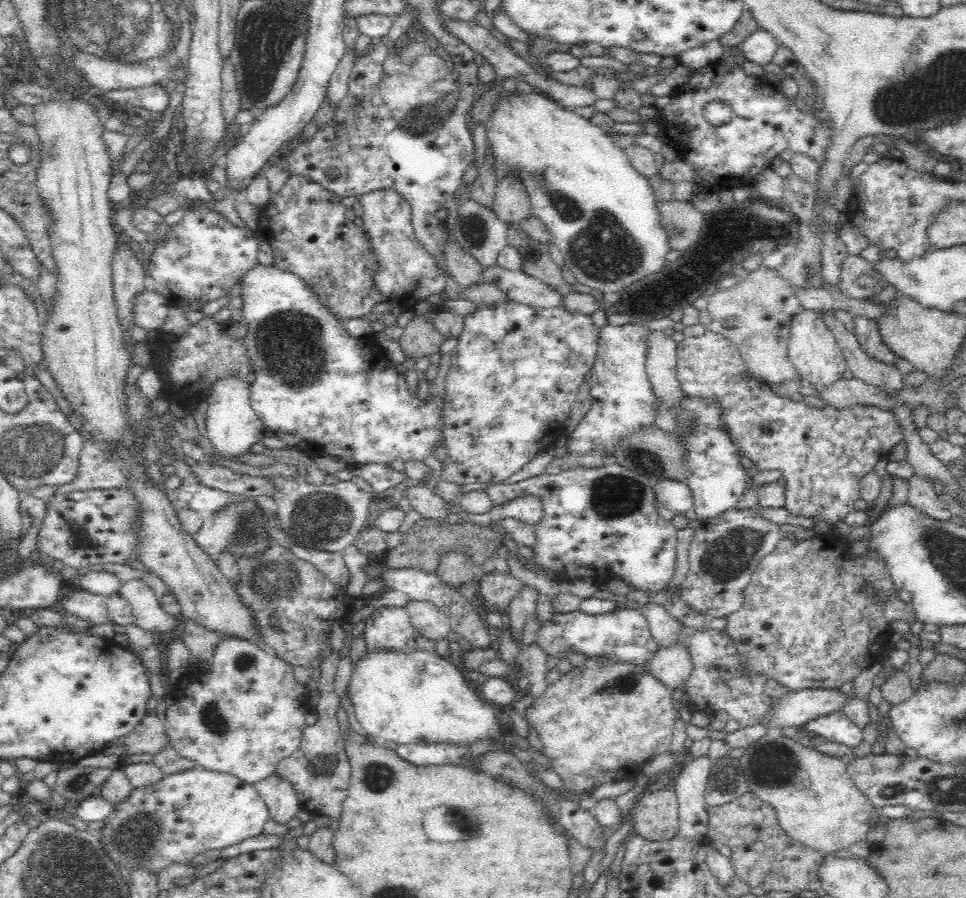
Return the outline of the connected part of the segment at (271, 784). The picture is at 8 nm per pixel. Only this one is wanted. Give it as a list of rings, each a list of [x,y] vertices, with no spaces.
[[[272,771],[254,783],[256,790],[268,805],[270,820],[287,825],[292,818],[300,816],[300,799],[292,782],[278,771]]]

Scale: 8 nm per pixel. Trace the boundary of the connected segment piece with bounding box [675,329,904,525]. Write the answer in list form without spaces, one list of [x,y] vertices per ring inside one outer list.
[[[710,331],[701,336],[685,336],[677,343],[676,380],[680,390],[688,395],[702,398],[716,397],[727,416],[729,433],[735,444],[741,449],[760,472],[778,470],[784,481],[785,508],[794,516],[802,518],[820,518],[835,525],[847,514],[854,512],[854,504],[860,497],[860,484],[864,476],[873,474],[876,464],[884,461],[890,450],[904,440],[904,433],[898,427],[896,419],[888,409],[872,403],[854,403],[845,407],[834,405],[816,408],[804,401],[794,402],[788,397],[776,395],[764,382],[755,378],[741,380],[741,374],[747,370],[736,345],[727,338]]]

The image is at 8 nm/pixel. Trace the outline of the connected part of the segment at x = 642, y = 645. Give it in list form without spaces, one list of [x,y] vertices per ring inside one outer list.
[[[614,608],[612,612],[592,616],[578,610],[567,613],[554,613],[537,628],[533,643],[539,646],[546,656],[564,660],[567,655],[581,655],[599,658],[608,662],[621,662],[632,666],[646,666],[654,654],[660,650],[649,629],[649,622],[638,609]]]

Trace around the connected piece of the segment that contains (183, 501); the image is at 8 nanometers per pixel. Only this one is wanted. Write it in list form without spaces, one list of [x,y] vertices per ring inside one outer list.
[[[186,483],[167,493],[175,508],[190,508],[203,515],[215,513],[220,508],[224,508],[230,500],[230,494],[214,488],[207,488],[199,483]]]

